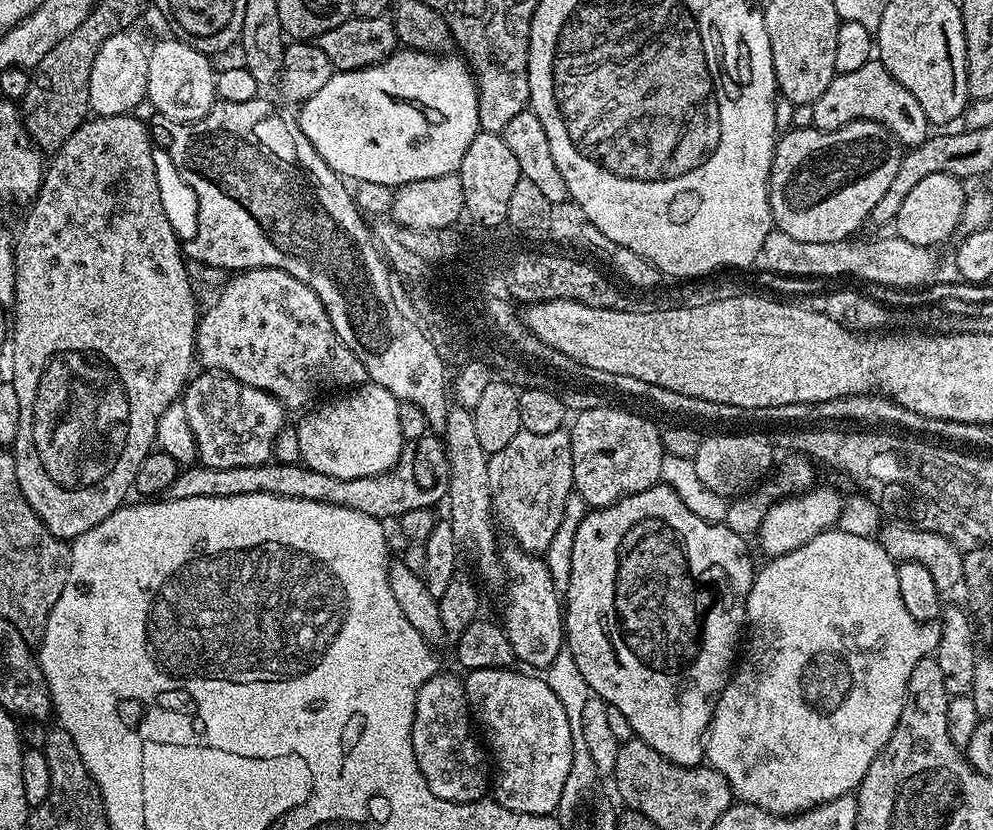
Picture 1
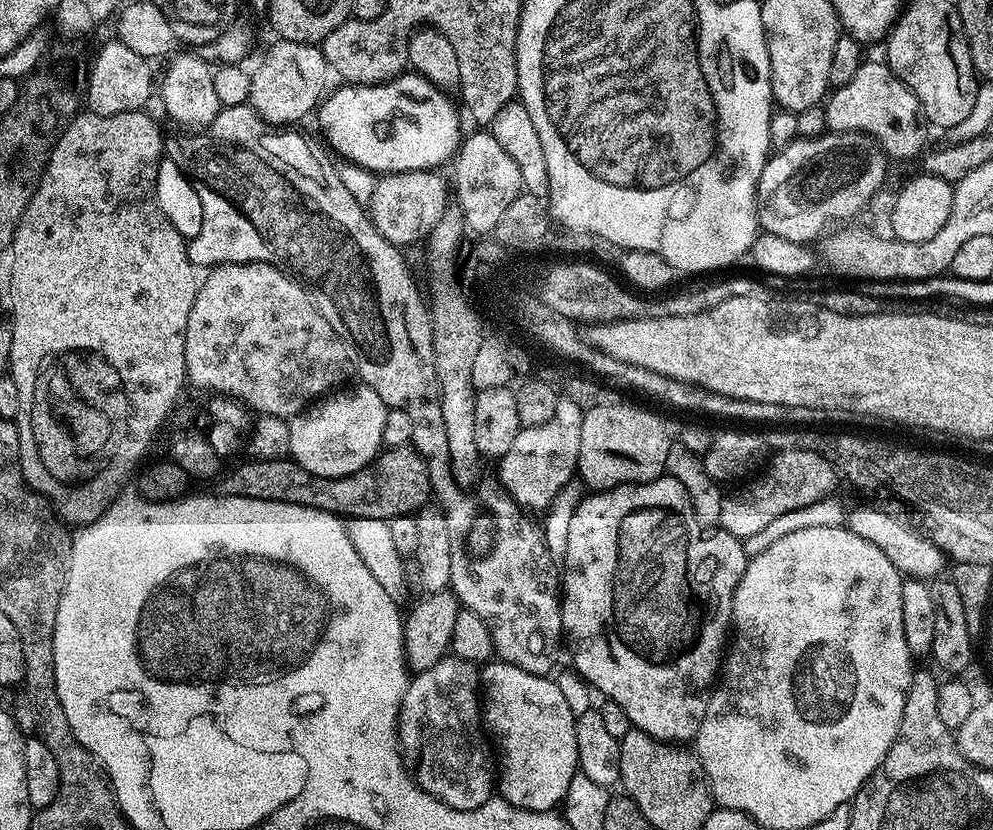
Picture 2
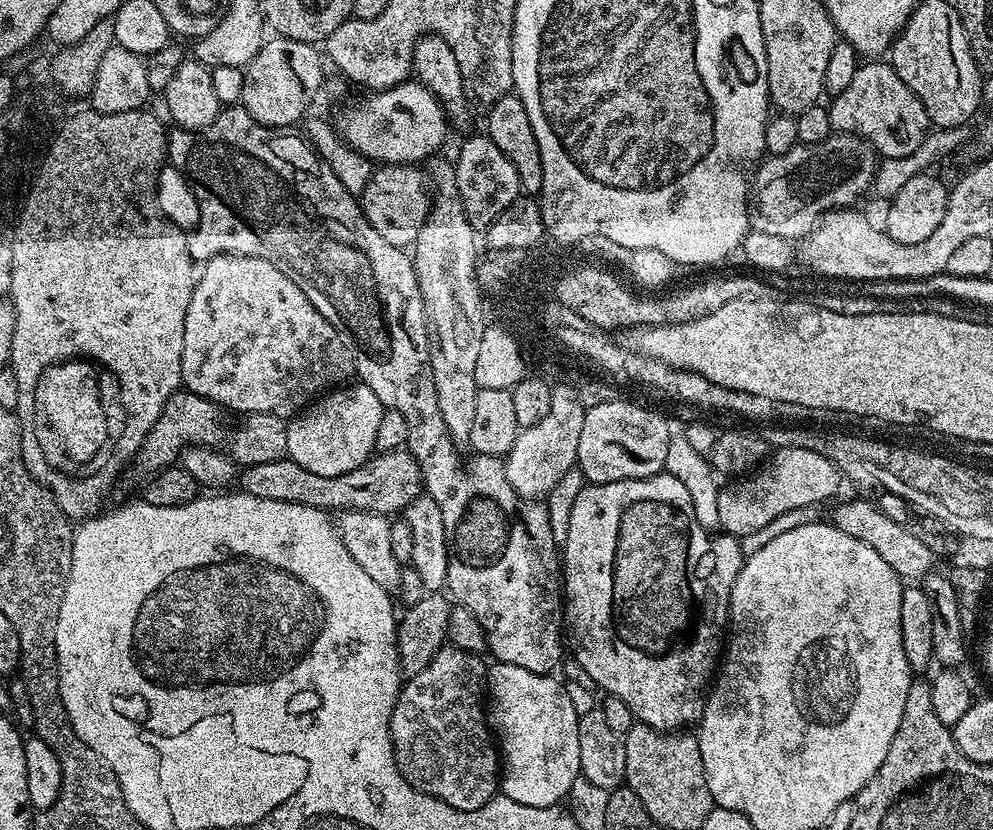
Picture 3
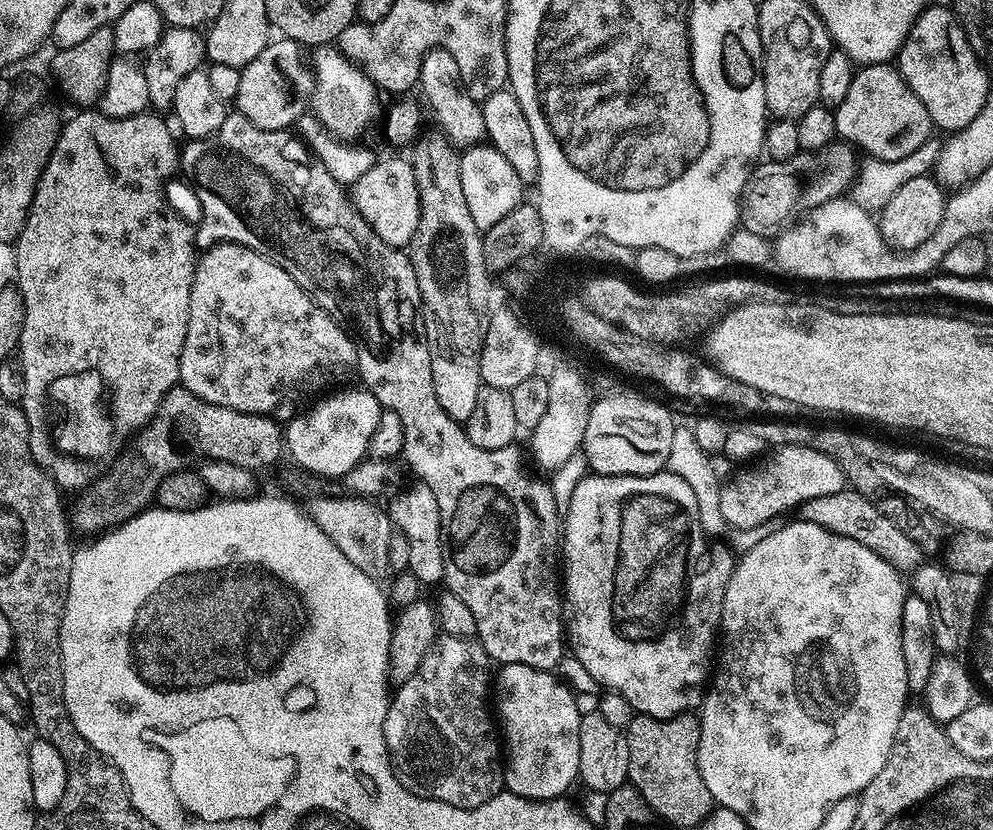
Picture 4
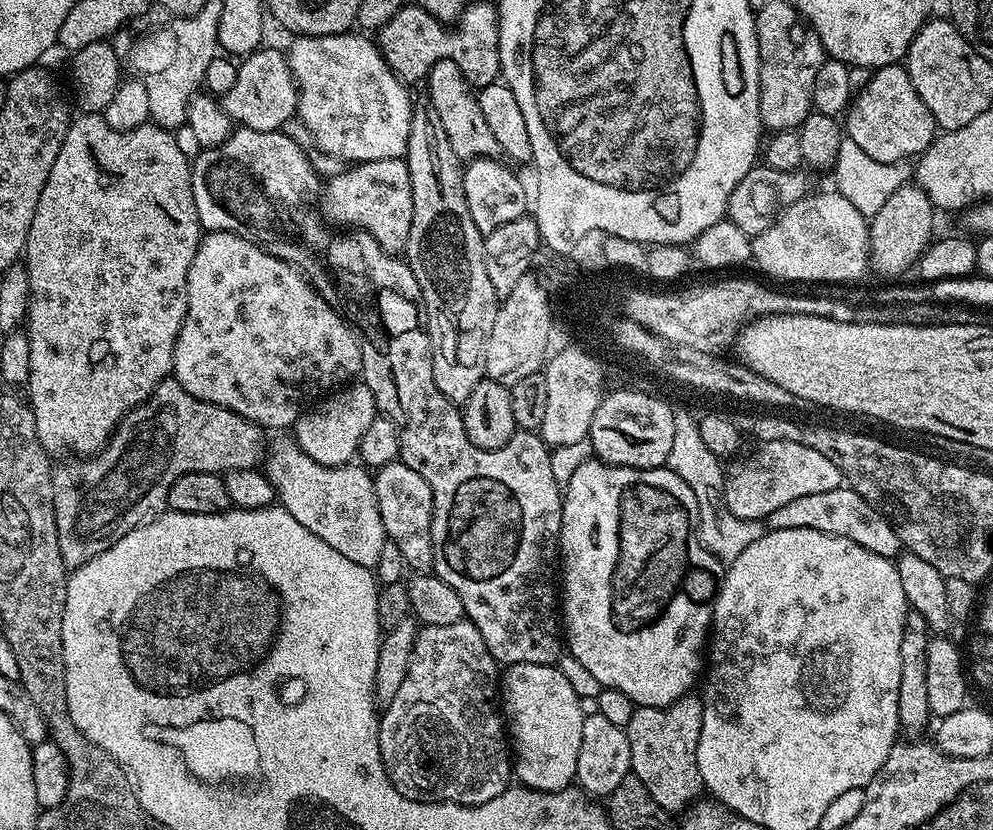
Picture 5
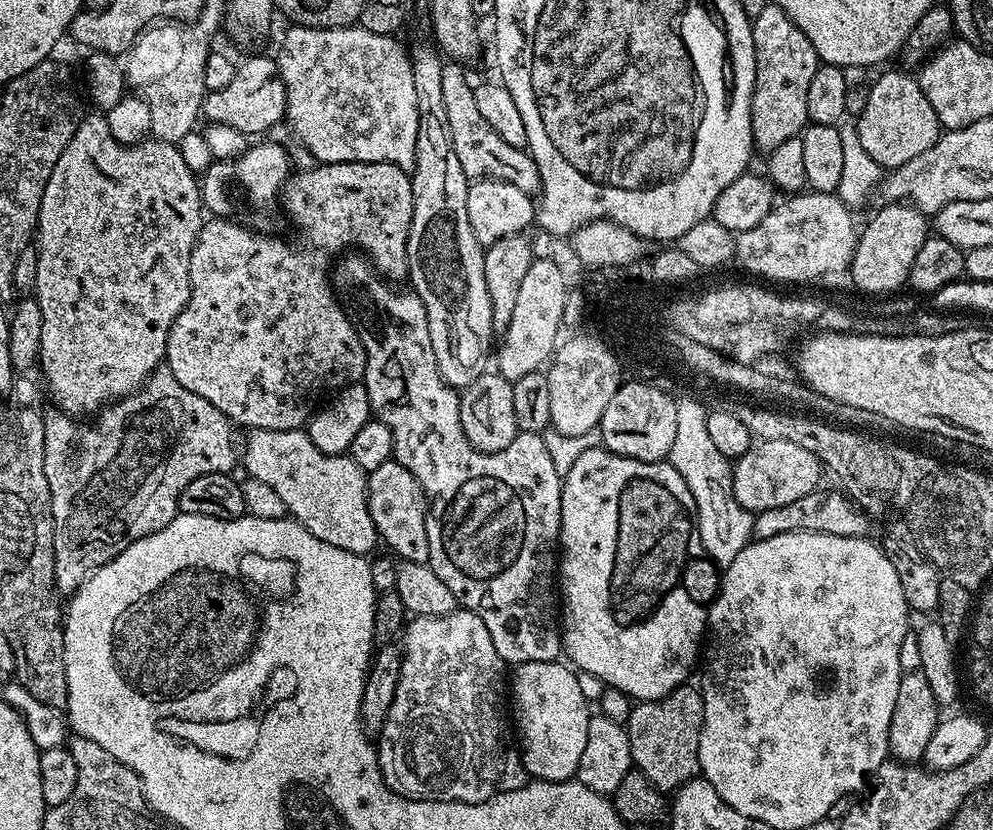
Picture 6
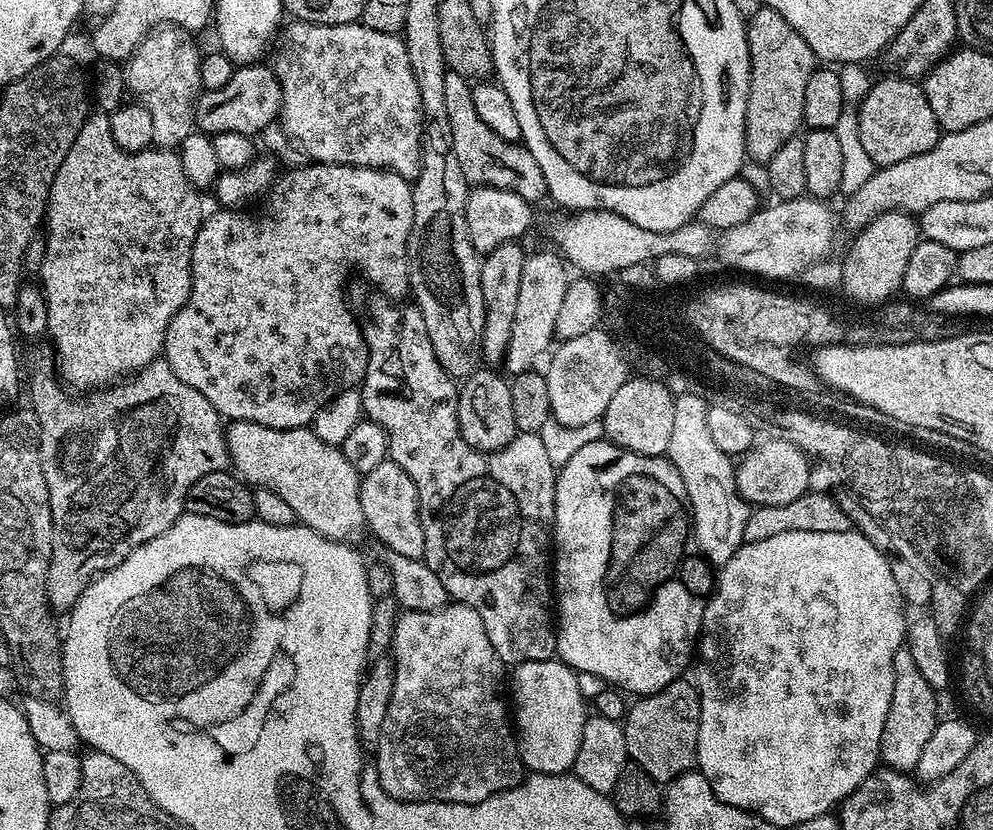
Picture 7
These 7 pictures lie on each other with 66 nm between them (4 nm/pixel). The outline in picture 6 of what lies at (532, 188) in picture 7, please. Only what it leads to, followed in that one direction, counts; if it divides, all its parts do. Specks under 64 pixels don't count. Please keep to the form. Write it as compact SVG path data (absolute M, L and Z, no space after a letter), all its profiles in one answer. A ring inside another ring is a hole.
M445 63L442 70L442 99L446 105L446 118L450 122L450 142L454 146L454 154L458 154L458 162L467 174L469 181L501 180L510 182L510 186L518 186L518 190L529 194L540 192L540 175L531 152L524 148L510 146L510 142L502 142L494 129L482 118L478 106L474 103L474 84L468 81L465 69L459 63Z

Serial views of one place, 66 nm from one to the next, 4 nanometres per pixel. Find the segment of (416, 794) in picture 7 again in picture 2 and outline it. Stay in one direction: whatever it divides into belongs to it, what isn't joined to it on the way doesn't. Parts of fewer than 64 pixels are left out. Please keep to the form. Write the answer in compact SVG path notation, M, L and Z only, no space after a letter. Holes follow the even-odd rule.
M449 654L430 670L415 673L400 707L398 731L404 763L419 788L454 810L474 810L493 799L498 772L482 727L480 674L475 663Z

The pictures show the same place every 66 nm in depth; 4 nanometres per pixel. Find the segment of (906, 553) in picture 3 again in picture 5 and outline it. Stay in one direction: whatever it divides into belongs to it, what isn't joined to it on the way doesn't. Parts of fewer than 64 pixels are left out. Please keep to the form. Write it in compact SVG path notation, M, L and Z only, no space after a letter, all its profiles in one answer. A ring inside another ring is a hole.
M847 486L791 499L786 506L781 506L770 514L766 524L771 530L818 530L822 534L845 536L850 542L858 542L858 546L879 556L896 558L902 552L898 534L890 526L887 518L874 506L870 506L866 498L862 498Z

